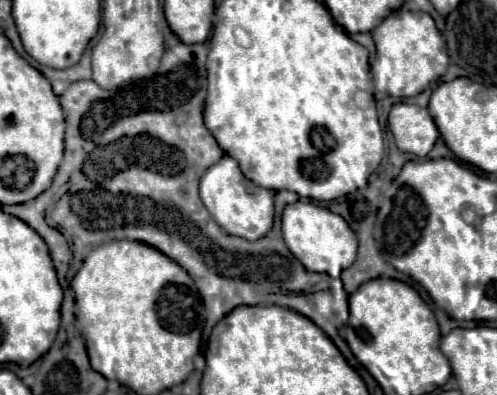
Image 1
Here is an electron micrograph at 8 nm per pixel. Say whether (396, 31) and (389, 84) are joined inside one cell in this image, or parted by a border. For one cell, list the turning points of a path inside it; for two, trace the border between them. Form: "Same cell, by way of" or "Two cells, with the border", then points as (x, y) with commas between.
Same cell, by way of (395, 80)

